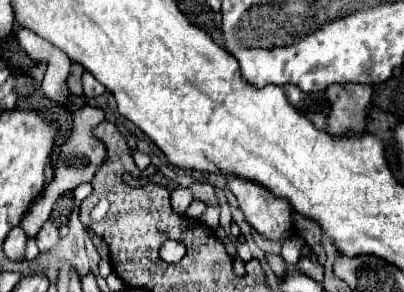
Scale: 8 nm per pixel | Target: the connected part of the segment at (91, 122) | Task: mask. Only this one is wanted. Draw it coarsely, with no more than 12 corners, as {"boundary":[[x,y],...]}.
{"boundary":[[103,111],[73,113],[71,133],[59,147],[55,179],[35,199],[21,227],[37,237],[55,201],[89,183],[105,159],[91,135]]}

